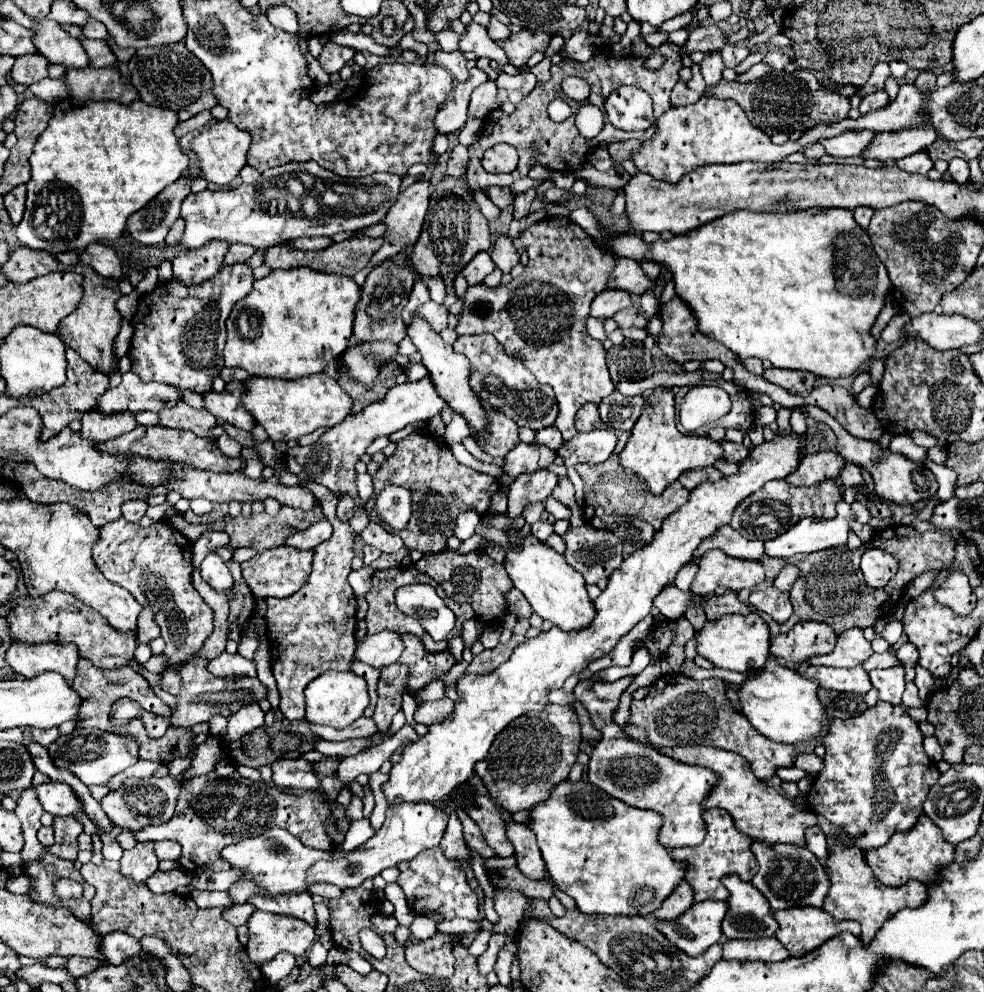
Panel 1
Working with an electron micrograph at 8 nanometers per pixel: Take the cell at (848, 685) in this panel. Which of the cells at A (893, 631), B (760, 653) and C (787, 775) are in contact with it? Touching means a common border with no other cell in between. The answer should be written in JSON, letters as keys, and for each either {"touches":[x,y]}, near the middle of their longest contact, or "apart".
{"A":"apart","B":"apart","C":"apart"}

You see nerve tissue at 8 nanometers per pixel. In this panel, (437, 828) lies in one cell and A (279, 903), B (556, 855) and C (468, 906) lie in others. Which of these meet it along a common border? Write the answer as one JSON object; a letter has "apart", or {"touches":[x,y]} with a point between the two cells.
{"A":{"touches":[277,895]},"B":"apart","C":{"touches":[417,855]}}

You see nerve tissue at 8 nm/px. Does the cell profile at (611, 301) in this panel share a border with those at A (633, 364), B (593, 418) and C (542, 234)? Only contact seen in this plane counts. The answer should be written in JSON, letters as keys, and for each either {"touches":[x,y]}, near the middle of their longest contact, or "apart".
{"A":"apart","B":"apart","C":{"touches":[592,300]}}

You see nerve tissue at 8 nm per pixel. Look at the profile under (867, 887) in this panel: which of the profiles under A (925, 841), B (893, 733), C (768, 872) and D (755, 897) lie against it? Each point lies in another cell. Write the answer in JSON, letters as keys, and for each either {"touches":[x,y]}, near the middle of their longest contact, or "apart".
{"A":{"touches":[885,883]},"B":{"touches":[858,847]},"C":{"touches":[828,888]},"D":"apart"}

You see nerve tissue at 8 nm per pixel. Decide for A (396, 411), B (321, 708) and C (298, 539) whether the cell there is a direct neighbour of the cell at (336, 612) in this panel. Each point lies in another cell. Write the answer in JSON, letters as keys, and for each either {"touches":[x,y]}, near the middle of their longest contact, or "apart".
{"A":{"touches":[328,488]},"B":{"touches":[314,679]},"C":{"touches":[329,537]}}

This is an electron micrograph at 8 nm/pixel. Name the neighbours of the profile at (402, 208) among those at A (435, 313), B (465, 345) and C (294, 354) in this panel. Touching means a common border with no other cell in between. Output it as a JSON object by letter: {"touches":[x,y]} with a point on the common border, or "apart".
{"A":"apart","B":"apart","C":{"touches":[356,282]}}

